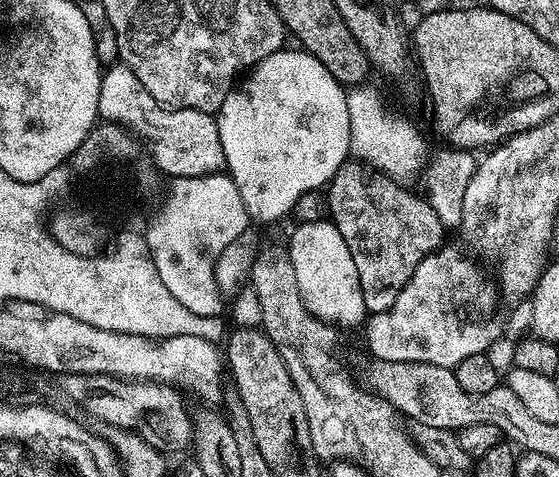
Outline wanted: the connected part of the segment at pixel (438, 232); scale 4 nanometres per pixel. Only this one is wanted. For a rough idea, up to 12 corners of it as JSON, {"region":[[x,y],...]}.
{"region":[[354,164],[325,193],[368,314],[444,244],[426,196]]}

